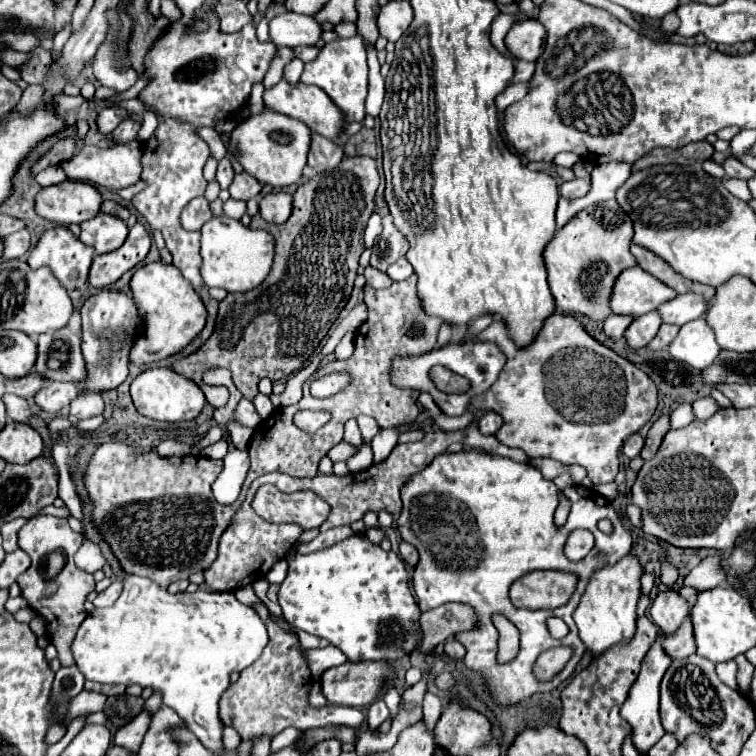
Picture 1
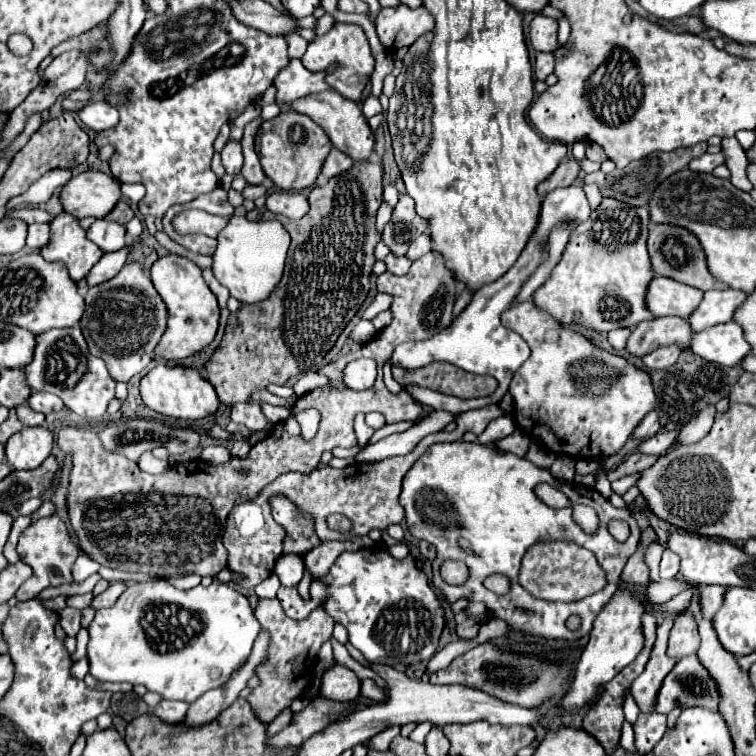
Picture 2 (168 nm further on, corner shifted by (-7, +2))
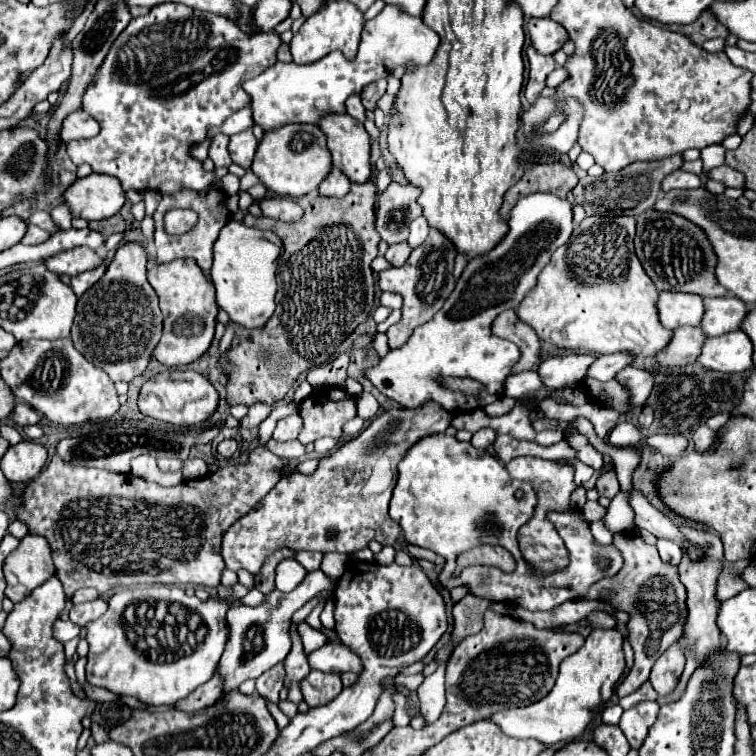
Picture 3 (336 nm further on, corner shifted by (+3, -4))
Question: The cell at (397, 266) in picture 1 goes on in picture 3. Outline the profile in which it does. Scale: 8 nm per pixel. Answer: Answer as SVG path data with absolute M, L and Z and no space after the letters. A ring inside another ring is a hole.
M420 215L418 219L414 219L414 221L410 223L410 237L408 237L408 243L410 243L410 247L414 249L414 247L422 245L426 237L428 237L428 221Z

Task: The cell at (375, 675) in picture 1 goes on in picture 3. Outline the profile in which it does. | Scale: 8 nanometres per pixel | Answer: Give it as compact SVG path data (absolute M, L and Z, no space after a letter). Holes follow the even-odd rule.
M310 671L308 677L302 679L300 691L304 695L304 701L310 707L320 707L332 701L342 691L340 675L336 673L322 673L322 671Z

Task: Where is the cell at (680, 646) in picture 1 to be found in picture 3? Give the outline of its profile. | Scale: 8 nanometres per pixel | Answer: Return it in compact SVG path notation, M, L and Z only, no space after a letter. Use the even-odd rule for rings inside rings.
M740 559L736 563L728 561L728 569L722 569L722 573L718 577L718 601L730 599L732 595L736 595L744 587L748 587L748 585L744 585L744 581L740 581L740 573L748 565L750 565L748 559Z

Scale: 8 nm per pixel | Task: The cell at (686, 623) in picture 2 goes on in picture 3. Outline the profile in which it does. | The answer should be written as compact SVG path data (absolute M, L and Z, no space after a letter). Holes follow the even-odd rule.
M672 645L668 651L662 653L662 657L654 663L652 673L650 673L650 683L656 689L658 697L670 695L676 687L676 683L680 681L680 675L684 671L684 651L680 649L680 645Z

